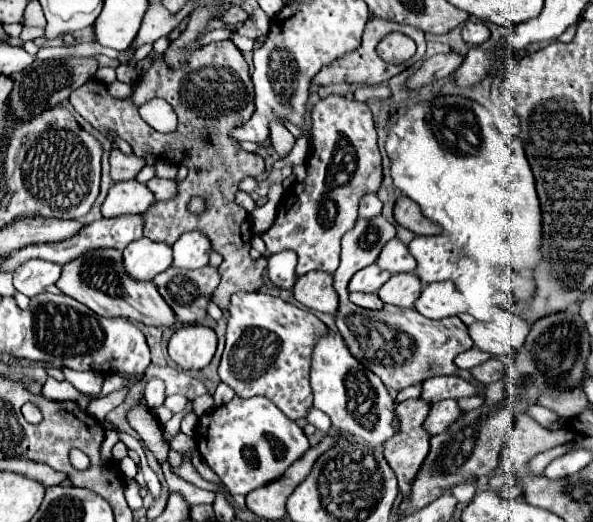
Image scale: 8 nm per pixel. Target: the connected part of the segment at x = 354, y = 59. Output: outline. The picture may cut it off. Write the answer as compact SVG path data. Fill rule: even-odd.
M370 17L368 23L366 23L366 29L364 29L364 35L362 35L362 45L360 45L356 51L352 51L352 55L344 55L344 57L340 57L340 59L336 59L336 63L324 67L324 69L314 77L314 85L330 85L330 83L352 83L352 85L364 83L364 85L376 85L376 83L382 83L382 81L394 77L394 75L402 73L404 69L412 67L416 61L420 61L420 59L424 57L424 51L426 51L424 33L420 33L418 29L408 27L408 25L400 25L400 23L392 23L392 21L384 21L384 19ZM392 31L400 31L400 33L408 35L410 39L414 39L414 43L416 43L416 47L418 47L416 53L414 53L414 57L408 59L408 61L404 61L404 63L400 63L400 65L386 63L386 61L382 61L382 59L378 57L378 53L376 53L378 41L380 41L384 35L392 33Z

